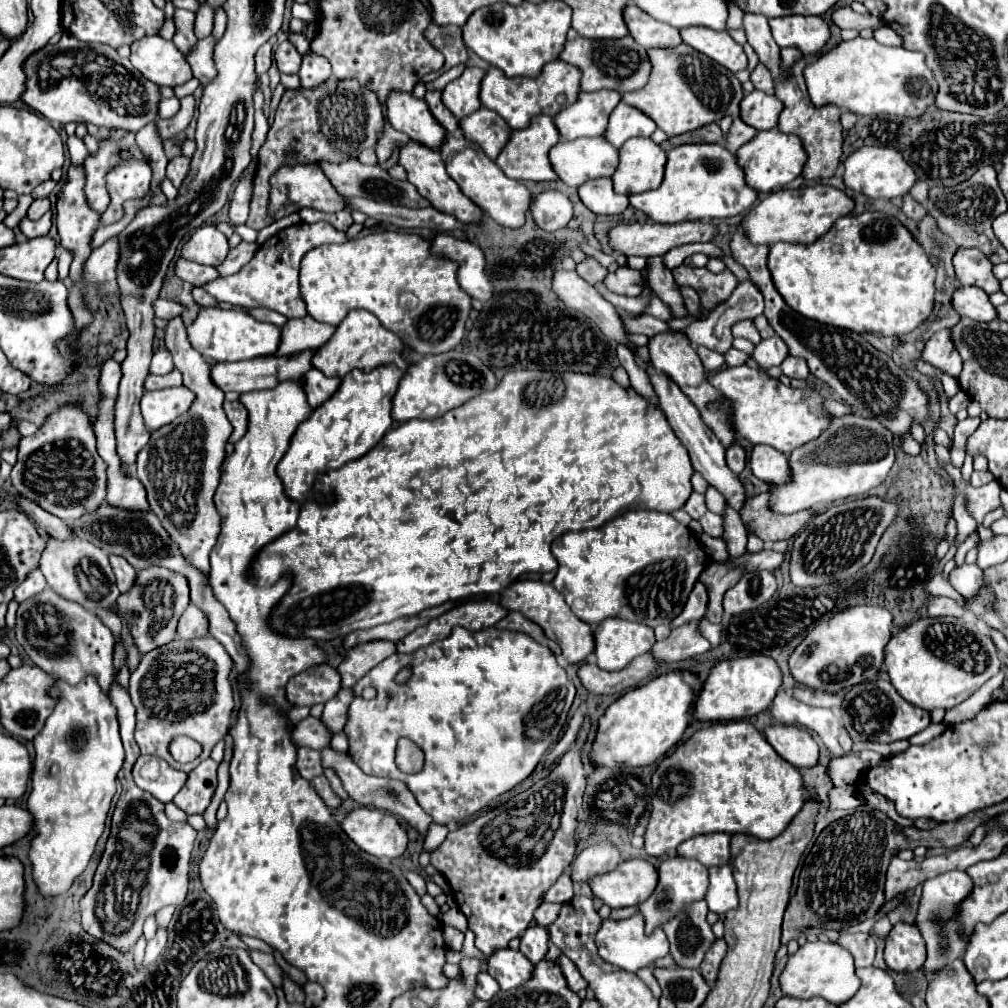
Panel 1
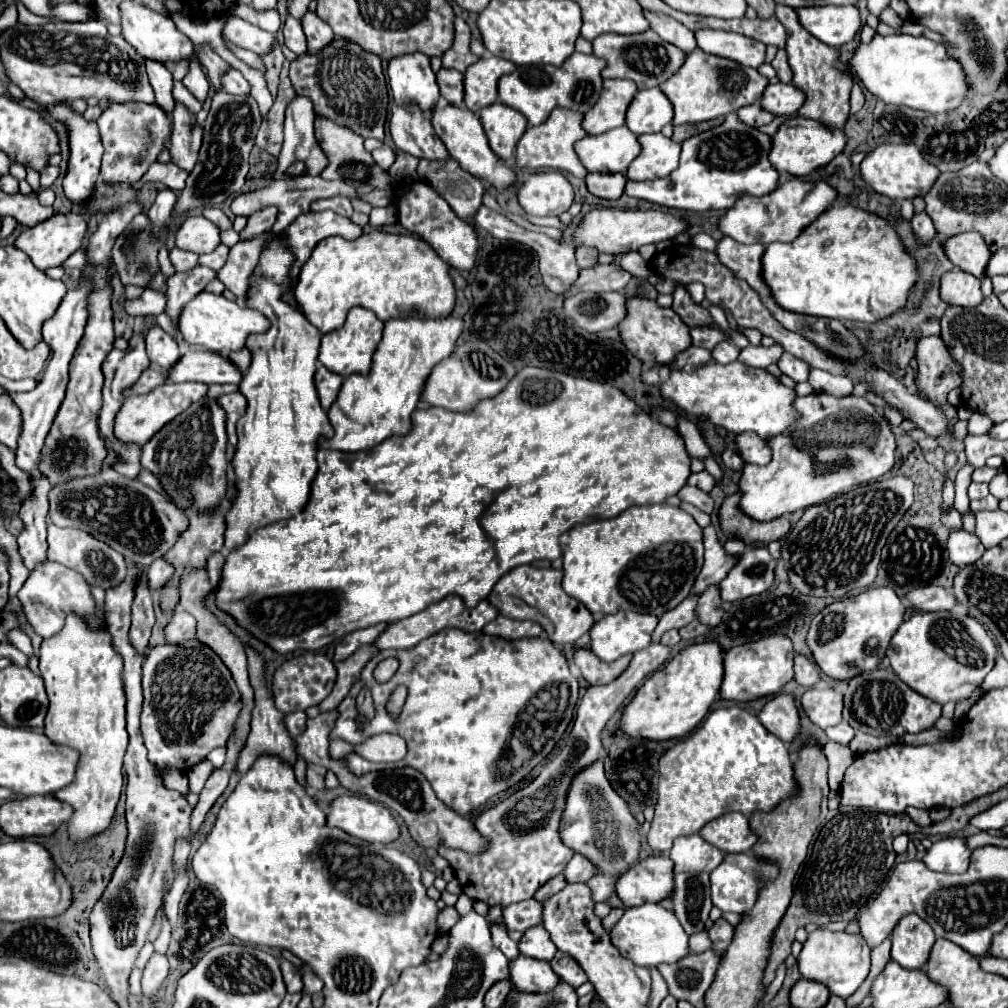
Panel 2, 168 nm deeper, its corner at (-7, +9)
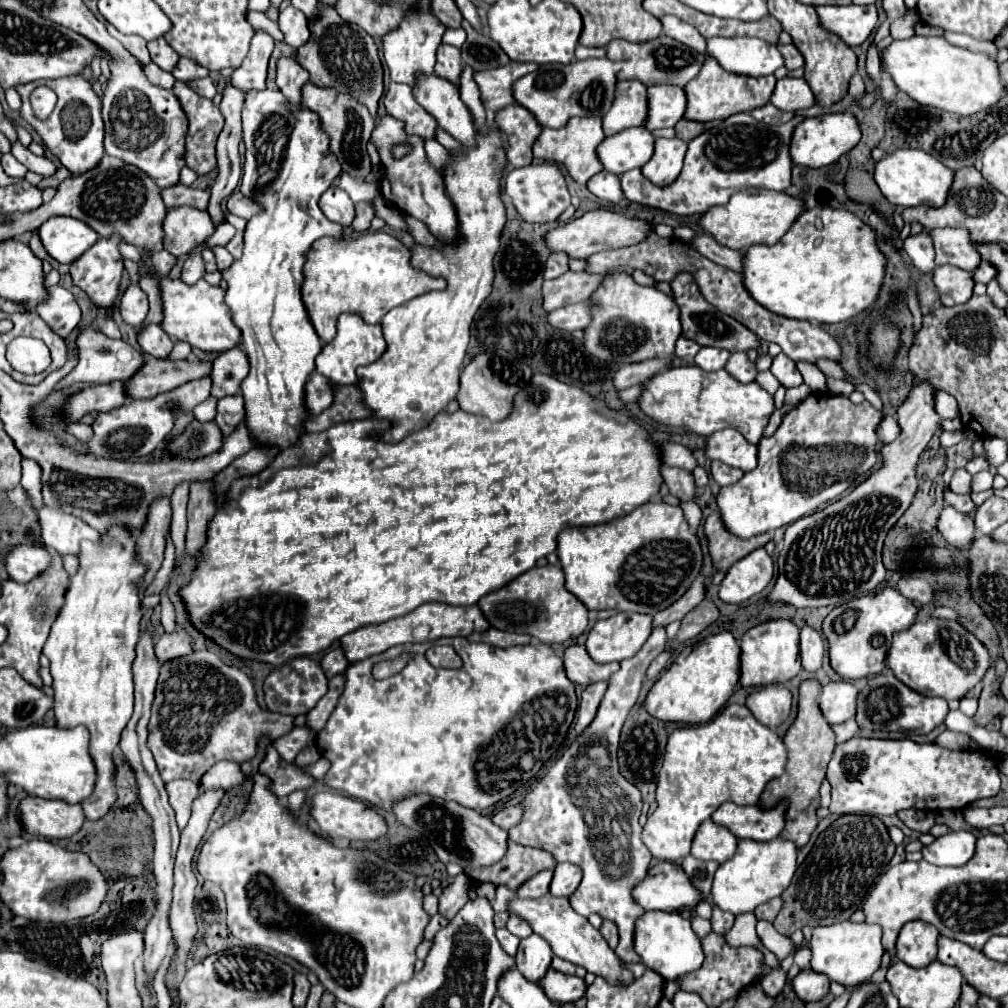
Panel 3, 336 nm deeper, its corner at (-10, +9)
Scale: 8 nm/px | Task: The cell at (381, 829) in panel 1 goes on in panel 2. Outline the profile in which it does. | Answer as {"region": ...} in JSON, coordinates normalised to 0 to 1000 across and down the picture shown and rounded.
{"region":[[[337,790],[329,796],[329,804],[325,808],[325,819],[333,819],[339,821],[341,825],[363,833],[363,835],[373,835],[373,837],[387,837],[391,833],[397,831],[397,819],[393,815],[393,812],[387,808],[387,804],[377,798],[377,796],[369,796],[365,792],[359,790]]]}

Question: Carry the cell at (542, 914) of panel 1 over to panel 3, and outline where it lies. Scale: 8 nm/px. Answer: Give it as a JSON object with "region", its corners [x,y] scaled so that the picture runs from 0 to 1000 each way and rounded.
{"region":[[[507,909],[507,911],[505,911],[505,915],[503,915],[503,923],[505,923],[507,927],[511,927],[513,931],[523,931],[523,929],[527,927],[525,917],[519,915],[519,913],[513,911],[513,909]]]}

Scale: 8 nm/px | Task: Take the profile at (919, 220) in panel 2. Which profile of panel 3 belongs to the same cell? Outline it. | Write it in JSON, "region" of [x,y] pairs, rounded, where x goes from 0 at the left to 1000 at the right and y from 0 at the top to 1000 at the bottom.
{"region":[[[914,230],[910,234],[902,234],[896,242],[898,250],[902,252],[902,256],[906,258],[906,264],[912,266],[916,272],[924,270],[928,266],[928,250],[926,250],[926,240],[924,236]]]}

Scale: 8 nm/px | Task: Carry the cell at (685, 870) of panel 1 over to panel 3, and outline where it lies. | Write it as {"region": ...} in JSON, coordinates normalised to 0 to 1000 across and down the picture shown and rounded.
{"region":[[[699,813],[686,839],[686,849],[693,853],[709,853],[709,855],[721,855],[731,843],[731,831],[725,829],[725,825],[717,819],[709,819],[709,815]]]}

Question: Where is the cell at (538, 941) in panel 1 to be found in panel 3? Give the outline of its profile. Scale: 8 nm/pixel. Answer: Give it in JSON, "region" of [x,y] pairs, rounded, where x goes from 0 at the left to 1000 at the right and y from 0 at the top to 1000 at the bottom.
{"region":[[[527,927],[525,931],[517,933],[517,937],[515,937],[515,942],[511,948],[511,952],[513,952],[511,960],[525,974],[535,974],[541,968],[541,964],[545,962],[547,950],[549,950],[547,938],[533,927]]]}

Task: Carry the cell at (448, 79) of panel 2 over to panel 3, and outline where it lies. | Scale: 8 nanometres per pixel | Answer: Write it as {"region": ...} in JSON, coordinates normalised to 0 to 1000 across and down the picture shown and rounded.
{"region":[[[438,44],[434,50],[434,63],[432,63],[432,73],[455,83],[455,73],[457,73],[457,50],[445,44]]]}

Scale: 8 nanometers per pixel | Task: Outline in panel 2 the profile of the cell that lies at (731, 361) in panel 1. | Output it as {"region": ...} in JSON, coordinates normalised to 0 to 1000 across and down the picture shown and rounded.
{"region":[[[718,337],[718,339],[714,339],[714,341],[706,347],[706,353],[708,353],[708,357],[710,357],[712,361],[724,361],[724,359],[732,357],[734,345],[730,345],[724,337]]]}

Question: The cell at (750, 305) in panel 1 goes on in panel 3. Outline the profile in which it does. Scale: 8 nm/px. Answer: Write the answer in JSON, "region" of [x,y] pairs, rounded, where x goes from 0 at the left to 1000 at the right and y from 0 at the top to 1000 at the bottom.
{"region":[[[674,335],[670,341],[670,353],[676,357],[686,357],[693,349],[693,341],[682,335]]]}

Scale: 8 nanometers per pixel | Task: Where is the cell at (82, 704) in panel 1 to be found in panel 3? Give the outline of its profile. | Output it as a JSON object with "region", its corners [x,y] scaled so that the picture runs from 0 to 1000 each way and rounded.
{"region":[[[108,522],[104,530],[100,530],[100,536],[98,538],[80,538],[80,546],[78,546],[78,565],[76,569],[70,573],[70,579],[68,579],[68,585],[66,585],[66,597],[57,613],[57,617],[53,619],[51,623],[51,631],[43,643],[43,649],[51,655],[51,671],[53,671],[53,685],[55,685],[55,710],[57,710],[57,720],[59,722],[74,722],[78,718],[86,720],[88,726],[90,726],[90,750],[94,754],[94,760],[96,760],[96,778],[94,778],[94,786],[92,790],[88,790],[86,794],[82,794],[82,806],[86,812],[102,812],[108,802],[112,800],[114,796],[114,774],[110,774],[110,770],[114,768],[114,760],[112,760],[112,752],[110,752],[110,746],[118,740],[118,734],[120,734],[120,726],[122,722],[126,720],[130,708],[132,708],[132,667],[130,667],[130,657],[134,655],[134,639],[136,639],[136,633],[138,633],[138,617],[140,617],[140,611],[142,611],[142,605],[140,605],[140,591],[138,591],[138,581],[142,579],[142,573],[144,573],[144,567],[146,567],[146,562],[142,558],[136,556],[136,548],[134,548],[134,536],[132,536],[132,530],[130,526],[122,524],[122,522]]]}

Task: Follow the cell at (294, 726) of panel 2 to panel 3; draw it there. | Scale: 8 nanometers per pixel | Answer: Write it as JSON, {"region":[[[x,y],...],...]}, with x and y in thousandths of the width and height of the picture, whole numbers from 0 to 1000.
{"region":[[[199,645],[160,659],[146,740],[154,750],[162,776],[184,772],[197,778],[199,770],[213,756],[247,756],[255,750],[259,732],[273,734],[289,722],[289,710],[273,708],[257,700],[251,677],[243,667]]]}

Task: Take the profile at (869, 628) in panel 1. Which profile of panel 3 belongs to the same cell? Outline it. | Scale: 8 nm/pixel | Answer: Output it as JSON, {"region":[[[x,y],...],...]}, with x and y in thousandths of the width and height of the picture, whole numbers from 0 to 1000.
{"region":[[[876,583],[870,589],[860,589],[826,603],[816,617],[816,629],[822,635],[826,665],[838,675],[852,675],[872,669],[878,663],[884,631],[892,625],[900,625],[908,613],[910,603],[888,583]]]}

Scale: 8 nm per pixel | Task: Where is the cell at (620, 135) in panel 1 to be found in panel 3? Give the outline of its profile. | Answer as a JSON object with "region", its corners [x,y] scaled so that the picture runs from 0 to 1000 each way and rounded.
{"region":[[[646,85],[642,129],[670,125],[680,113],[680,99],[682,95],[676,85]]]}

